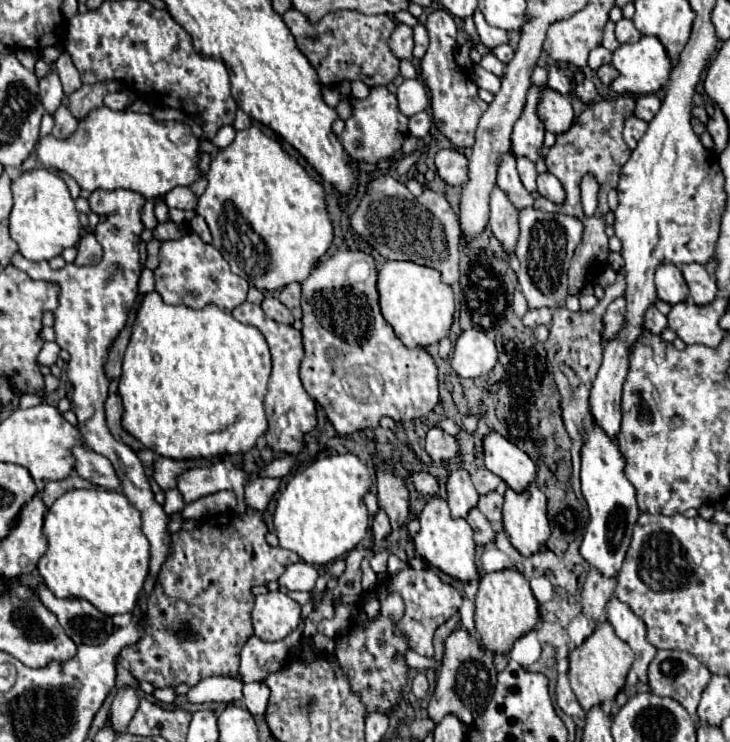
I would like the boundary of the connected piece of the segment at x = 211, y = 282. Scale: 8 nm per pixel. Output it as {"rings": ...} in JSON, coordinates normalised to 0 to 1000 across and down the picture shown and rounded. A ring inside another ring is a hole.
{"rings":[[[256,311],[248,322],[221,327],[218,360],[212,363],[212,392],[226,408],[234,411],[278,416],[284,408],[292,408],[300,416],[316,422],[338,403],[341,381],[314,365],[314,354],[308,354],[305,344],[292,330],[275,325],[270,314]]]}

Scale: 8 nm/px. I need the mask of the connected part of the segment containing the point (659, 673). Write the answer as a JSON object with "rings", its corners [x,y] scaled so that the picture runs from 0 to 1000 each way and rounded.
{"rings":[[[903,875],[897,888],[889,896],[889,926],[892,926],[892,934],[897,934],[903,939],[925,942],[927,947],[933,947],[944,958],[947,966],[952,966],[952,956],[958,950],[960,934],[968,926],[971,915],[974,915],[974,904],[941,877]]]}

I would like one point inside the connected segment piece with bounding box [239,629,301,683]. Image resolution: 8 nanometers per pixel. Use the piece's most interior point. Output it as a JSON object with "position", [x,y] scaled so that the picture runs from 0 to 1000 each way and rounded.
{"position":[353,887]}

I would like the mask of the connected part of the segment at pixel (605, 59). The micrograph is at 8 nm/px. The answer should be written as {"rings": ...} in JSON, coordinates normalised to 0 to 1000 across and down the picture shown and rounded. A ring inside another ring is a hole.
{"rings":[[[815,63],[810,71],[807,71],[807,90],[810,93],[821,93],[823,88],[829,88],[829,85],[837,85],[837,71],[829,66],[829,63]]]}

